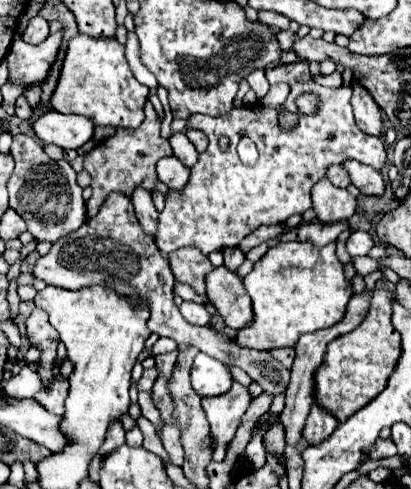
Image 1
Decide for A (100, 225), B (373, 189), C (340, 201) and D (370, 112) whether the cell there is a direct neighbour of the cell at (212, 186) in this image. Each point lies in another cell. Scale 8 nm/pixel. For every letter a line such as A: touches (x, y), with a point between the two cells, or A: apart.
A: touches (159, 249)
B: touches (362, 163)
C: touches (311, 190)
D: touches (354, 118)

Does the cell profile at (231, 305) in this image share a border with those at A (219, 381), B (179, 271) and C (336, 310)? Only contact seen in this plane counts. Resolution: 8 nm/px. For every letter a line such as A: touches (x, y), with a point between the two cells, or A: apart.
A: apart
B: touches (205, 280)
C: touches (251, 304)

